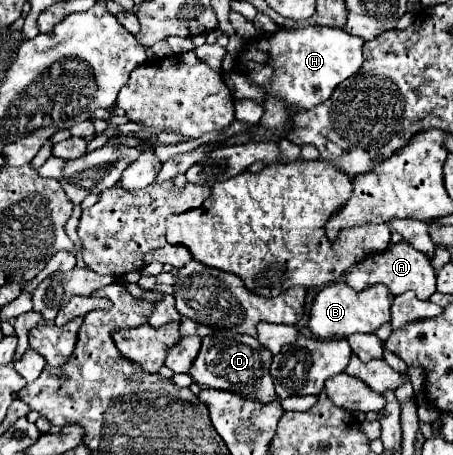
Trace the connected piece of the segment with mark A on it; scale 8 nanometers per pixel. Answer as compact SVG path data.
M399 241L399 243L389 245L389 249L385 249L381 253L373 253L373 255L367 255L361 261L357 261L345 273L345 283L349 287L353 287L355 291L361 291L361 289L375 285L375 283L383 283L383 285L387 285L391 295L401 295L411 289L417 293L419 299L425 301L435 293L435 271L431 267L431 259L425 253L413 249L405 241Z

